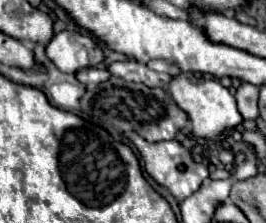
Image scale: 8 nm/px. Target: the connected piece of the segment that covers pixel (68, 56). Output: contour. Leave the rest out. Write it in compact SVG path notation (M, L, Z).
M63 30L53 36L53 40L47 44L47 56L53 60L53 64L67 74L75 74L83 68L93 68L105 60L103 50L99 48L97 40L85 32L69 32Z

